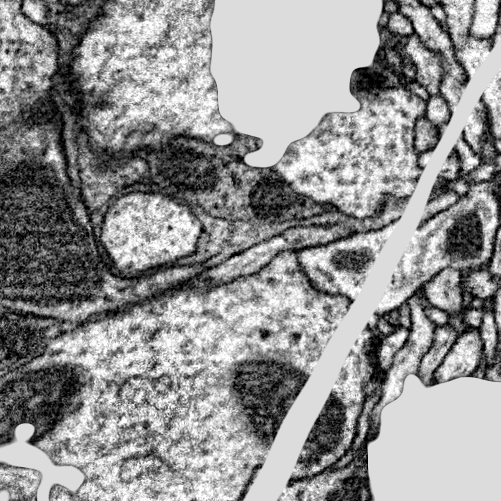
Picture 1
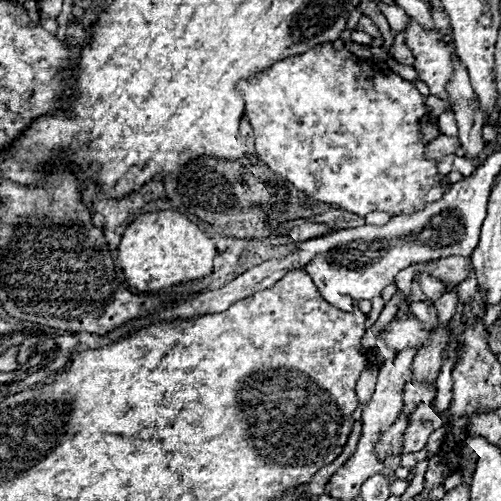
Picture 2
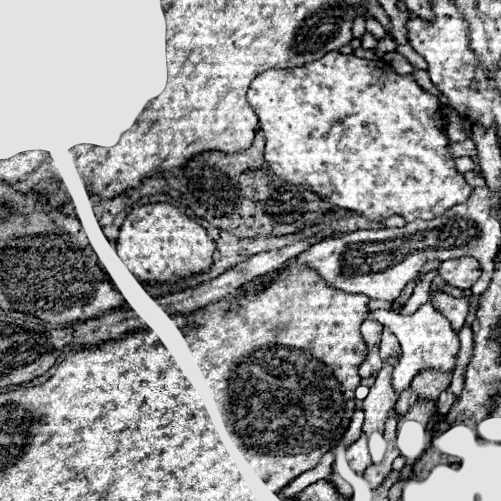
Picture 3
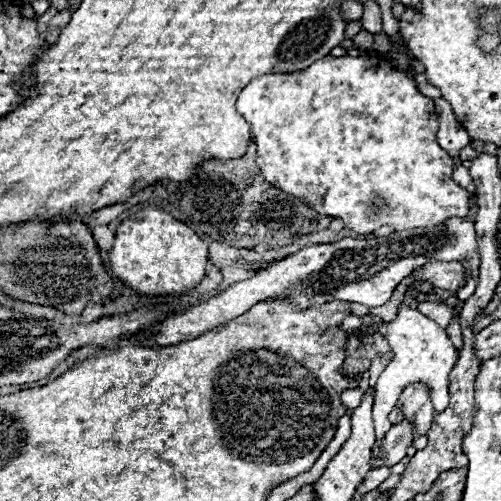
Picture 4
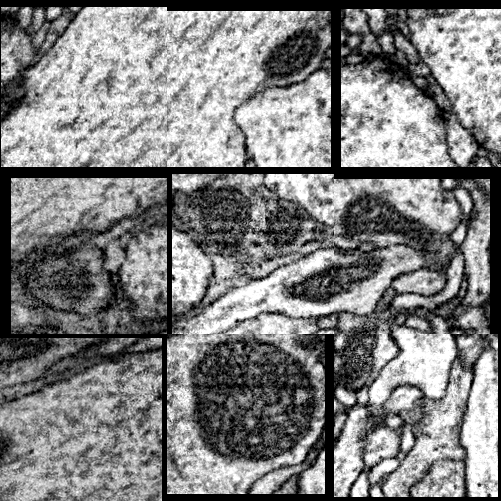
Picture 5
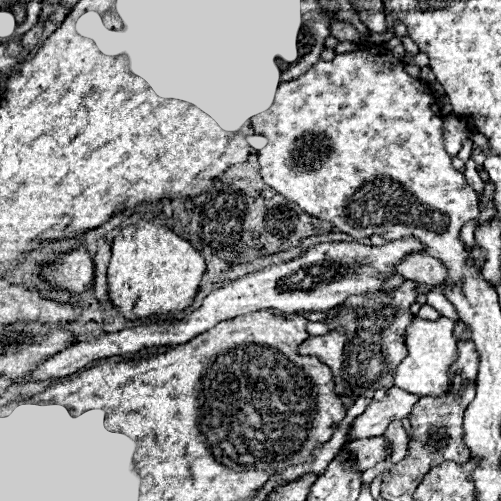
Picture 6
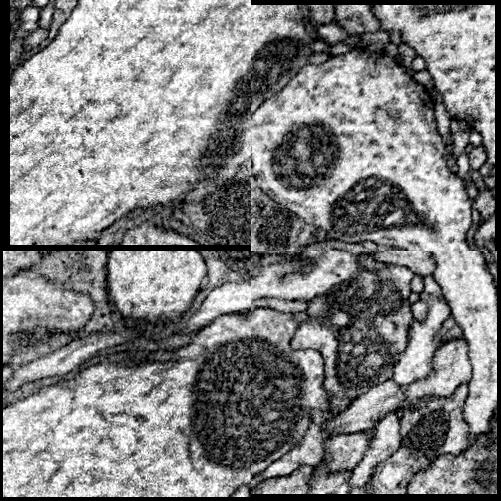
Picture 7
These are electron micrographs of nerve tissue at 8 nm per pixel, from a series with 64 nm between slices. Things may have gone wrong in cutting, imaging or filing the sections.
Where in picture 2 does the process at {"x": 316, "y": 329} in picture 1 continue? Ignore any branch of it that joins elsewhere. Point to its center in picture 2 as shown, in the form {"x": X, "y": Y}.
{"x": 88, "y": 498}

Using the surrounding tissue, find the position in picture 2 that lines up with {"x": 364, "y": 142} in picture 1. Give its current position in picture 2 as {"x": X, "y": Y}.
{"x": 363, "y": 137}

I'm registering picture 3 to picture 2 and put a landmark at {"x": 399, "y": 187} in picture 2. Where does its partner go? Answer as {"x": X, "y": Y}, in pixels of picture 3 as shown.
{"x": 416, "y": 190}

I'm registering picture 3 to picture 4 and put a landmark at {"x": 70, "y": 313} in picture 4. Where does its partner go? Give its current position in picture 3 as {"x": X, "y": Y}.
{"x": 63, "y": 317}

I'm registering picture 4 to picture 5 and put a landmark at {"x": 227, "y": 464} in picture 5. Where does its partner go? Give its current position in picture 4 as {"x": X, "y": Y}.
{"x": 237, "y": 471}

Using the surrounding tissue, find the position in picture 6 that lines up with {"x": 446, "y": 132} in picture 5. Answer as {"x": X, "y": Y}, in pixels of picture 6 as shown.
{"x": 439, "y": 123}

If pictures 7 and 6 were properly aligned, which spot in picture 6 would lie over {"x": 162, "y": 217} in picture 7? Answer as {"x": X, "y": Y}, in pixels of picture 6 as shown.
{"x": 153, "y": 223}

